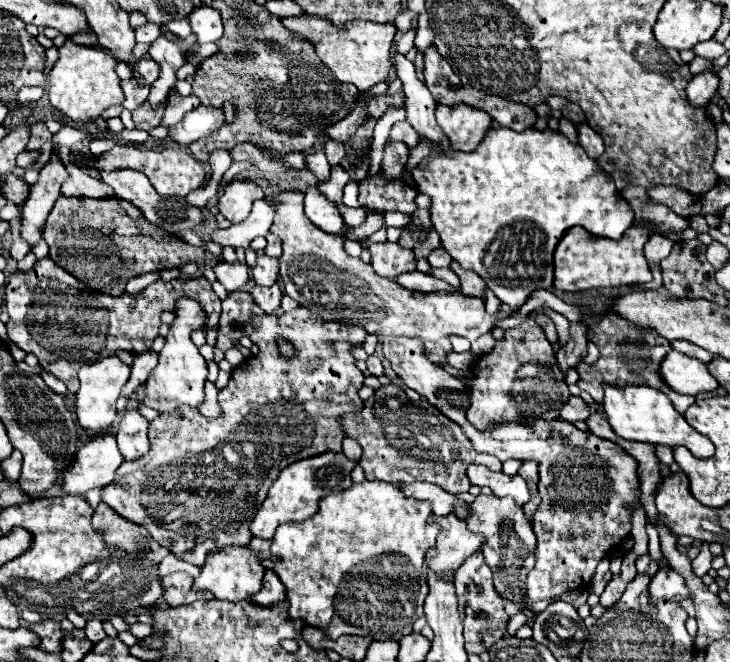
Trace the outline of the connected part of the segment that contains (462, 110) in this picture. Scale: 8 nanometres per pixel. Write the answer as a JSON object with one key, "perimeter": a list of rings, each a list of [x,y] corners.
{"perimeter":[[[439,104],[435,116],[449,144],[461,152],[471,152],[473,148],[477,148],[477,144],[481,142],[481,138],[485,136],[493,122],[487,112],[469,108],[467,104],[455,108]]]}

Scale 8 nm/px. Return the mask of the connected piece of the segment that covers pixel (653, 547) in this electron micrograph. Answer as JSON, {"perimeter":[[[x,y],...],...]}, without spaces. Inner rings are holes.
{"perimeter":[[[647,522],[646,532],[649,538],[648,540],[649,555],[658,562],[661,568],[669,567],[668,561],[661,558],[662,552],[660,549],[660,539],[656,527]]]}

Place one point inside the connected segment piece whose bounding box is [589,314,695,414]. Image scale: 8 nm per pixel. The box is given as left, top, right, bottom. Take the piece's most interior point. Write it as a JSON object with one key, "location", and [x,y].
{"location":[625,357]}

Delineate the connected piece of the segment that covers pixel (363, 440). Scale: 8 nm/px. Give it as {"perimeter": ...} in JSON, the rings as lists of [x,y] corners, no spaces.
{"perimeter":[[[391,384],[391,408],[385,404],[379,404],[375,398],[367,400],[363,404],[361,410],[357,412],[349,412],[341,416],[341,430],[347,438],[353,438],[361,444],[363,448],[363,456],[359,460],[365,478],[367,480],[383,480],[383,482],[393,482],[393,484],[403,484],[403,482],[433,482],[437,486],[441,486],[443,490],[451,492],[451,494],[459,494],[459,492],[467,492],[471,482],[465,474],[469,464],[485,464],[491,470],[499,470],[501,462],[495,456],[489,454],[479,454],[471,444],[469,438],[465,436],[465,432],[461,430],[461,426],[449,418],[445,418],[445,414],[437,412],[429,402],[425,402],[423,398],[413,400],[407,396],[407,392],[399,386]]]}

